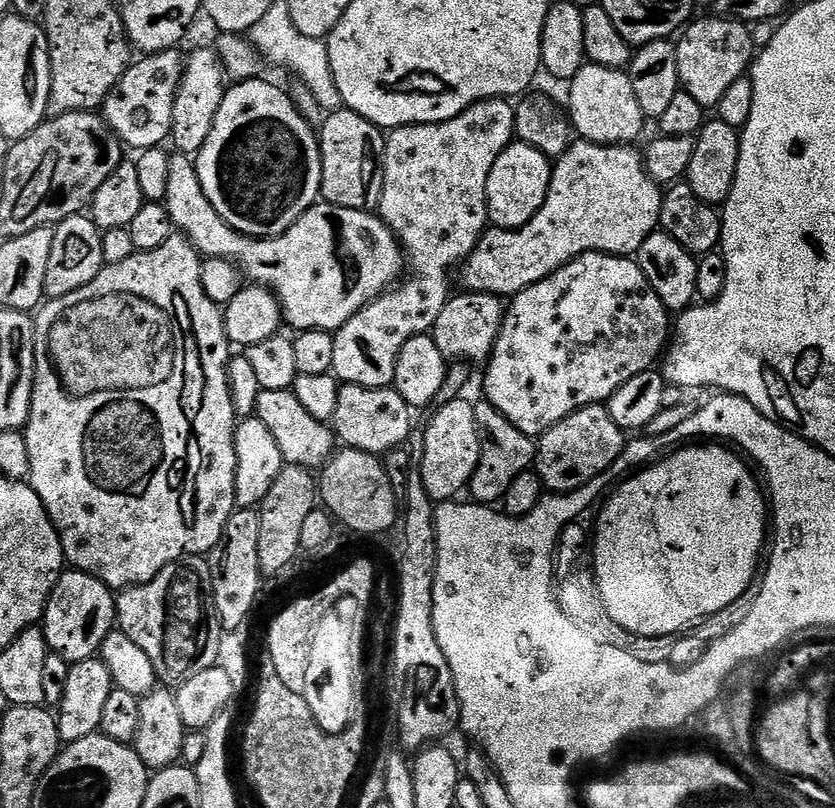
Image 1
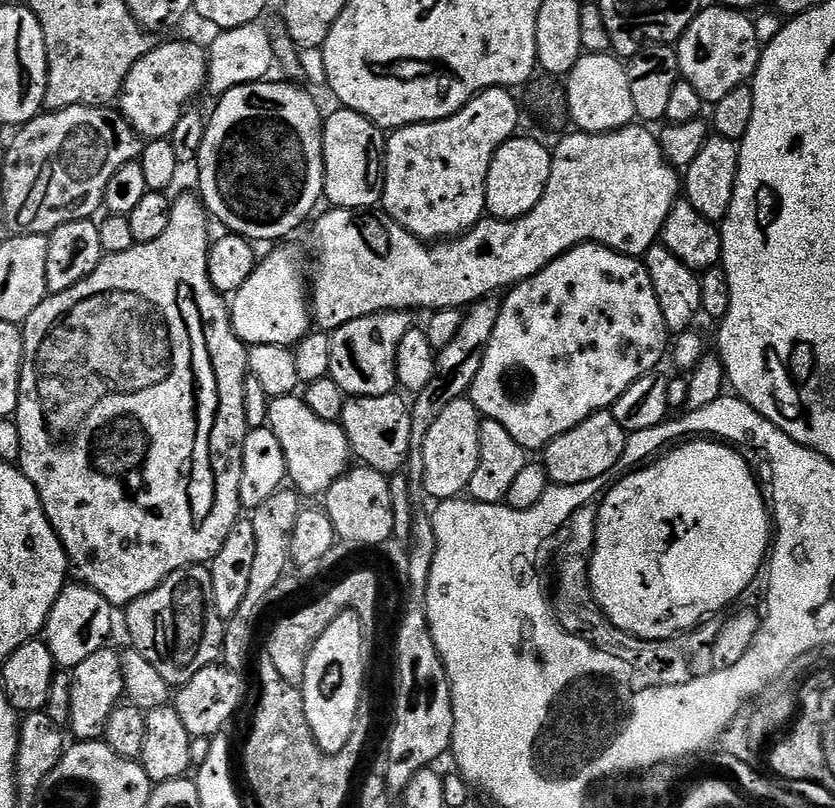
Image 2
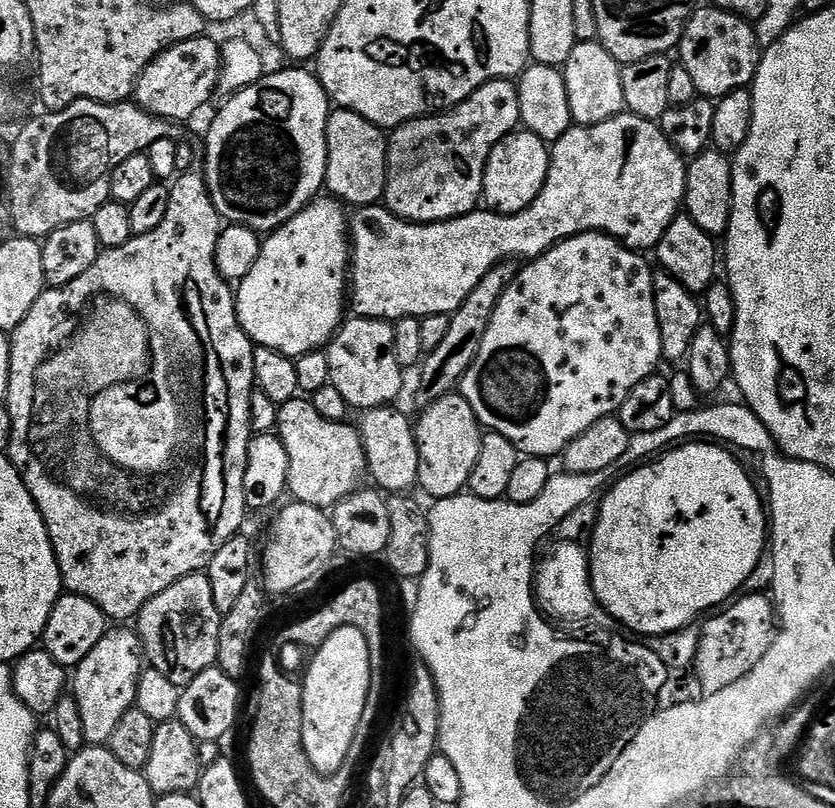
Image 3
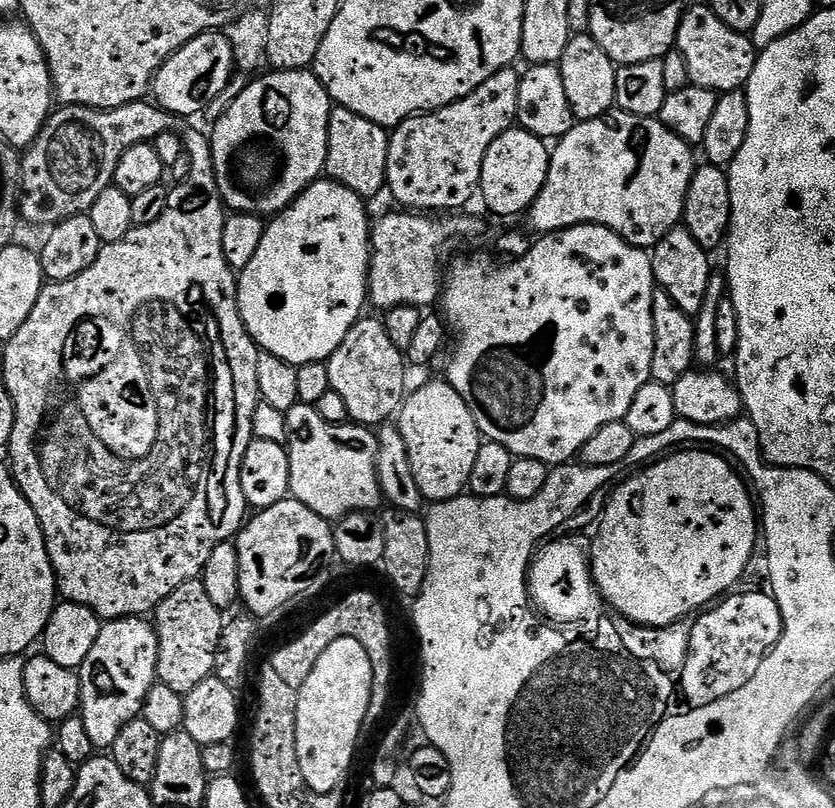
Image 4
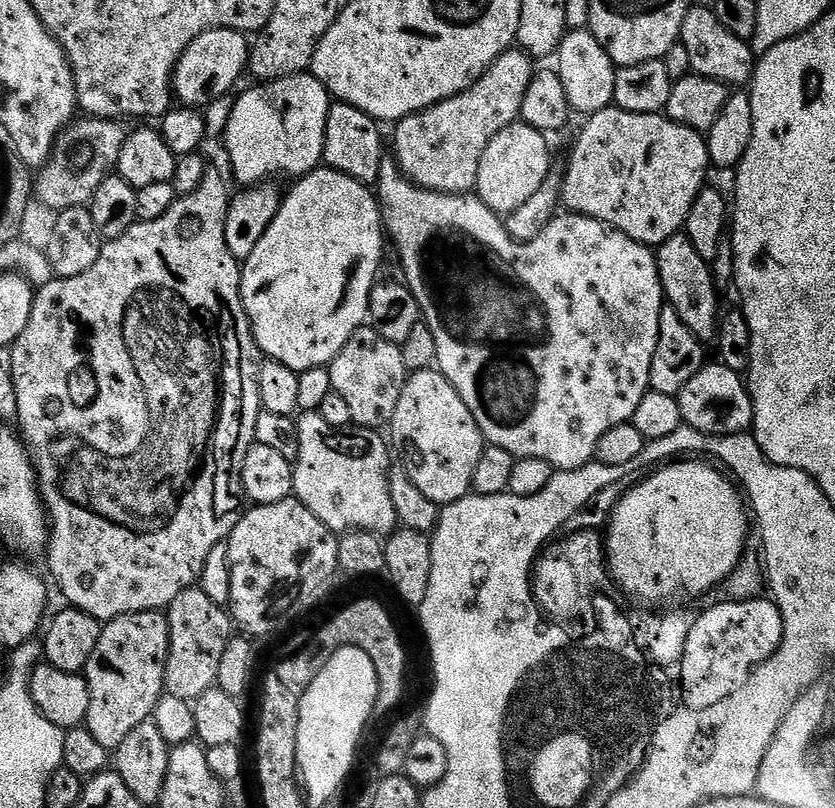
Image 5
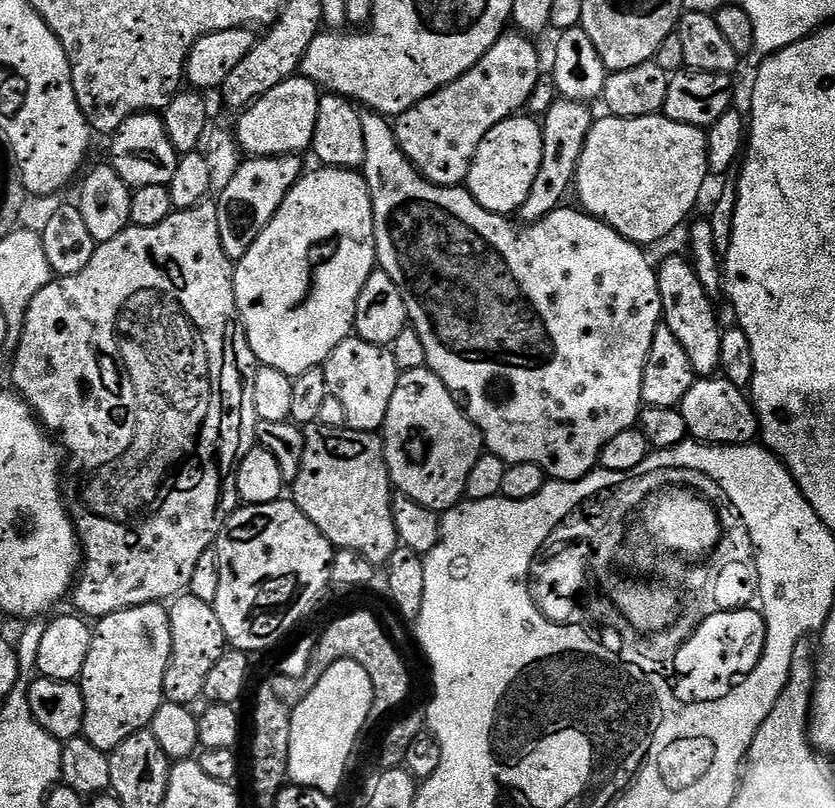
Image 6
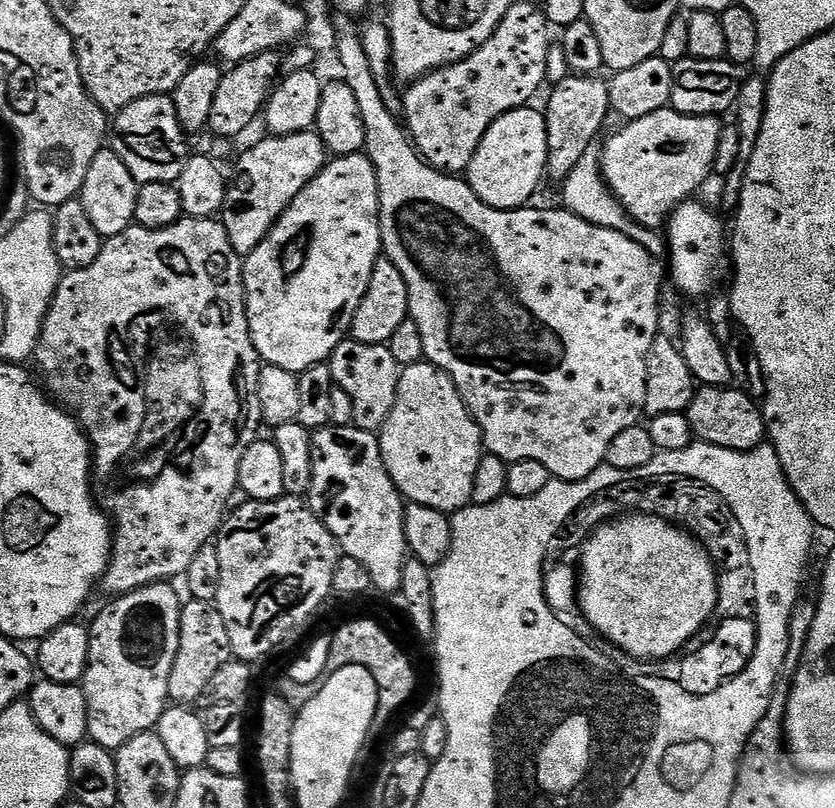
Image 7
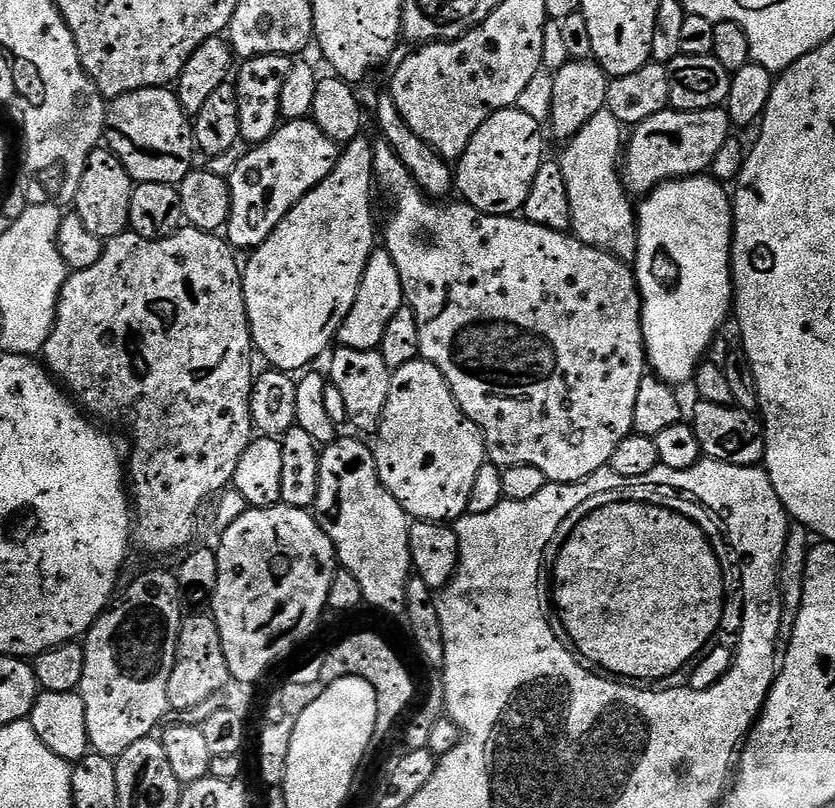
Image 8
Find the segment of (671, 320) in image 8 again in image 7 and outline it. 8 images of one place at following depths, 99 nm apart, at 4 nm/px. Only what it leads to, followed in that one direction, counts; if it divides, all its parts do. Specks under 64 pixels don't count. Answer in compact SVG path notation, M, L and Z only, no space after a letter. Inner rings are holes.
M697 202L679 204L666 221L668 228L668 252L672 255L672 280L680 292L688 296L700 296L712 284L712 271L716 259L726 252L726 228L708 208Z

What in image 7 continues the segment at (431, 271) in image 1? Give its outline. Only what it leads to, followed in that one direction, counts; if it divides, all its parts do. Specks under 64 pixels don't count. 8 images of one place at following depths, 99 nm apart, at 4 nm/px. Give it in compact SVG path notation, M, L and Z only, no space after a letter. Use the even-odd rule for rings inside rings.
M513 3L512 8L502 18L502 22L495 25L491 29L492 37L489 35L485 39L482 46L478 46L478 50L474 50L474 54L470 54L466 58L462 58L458 62L448 64L444 68L437 68L428 73L426 76L421 76L419 80L407 85L408 93L403 93L403 111L402 120L406 125L406 131L416 149L433 168L437 168L439 172L445 174L464 174L467 173L470 162L474 158L474 150L478 150L478 142L482 142L482 138L486 134L486 130L490 130L492 123L498 118L502 118L502 114L506 114L515 108L525 107L536 96L536 91L544 84L544 79L548 76L548 32L550 33L550 25L548 20L539 7L536 8L532 4ZM345 338L332 351L330 367L333 385L346 390L346 398L350 398L352 424L367 432L379 433L394 406L402 371L387 344L367 344Z

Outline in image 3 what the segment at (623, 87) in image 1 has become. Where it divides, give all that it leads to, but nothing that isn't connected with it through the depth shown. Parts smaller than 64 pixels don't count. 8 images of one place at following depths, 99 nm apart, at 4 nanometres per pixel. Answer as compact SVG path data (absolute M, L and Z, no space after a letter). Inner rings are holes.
M581 40L570 50L570 58L562 66L569 95L570 114L577 125L597 124L625 111L622 66L596 40Z

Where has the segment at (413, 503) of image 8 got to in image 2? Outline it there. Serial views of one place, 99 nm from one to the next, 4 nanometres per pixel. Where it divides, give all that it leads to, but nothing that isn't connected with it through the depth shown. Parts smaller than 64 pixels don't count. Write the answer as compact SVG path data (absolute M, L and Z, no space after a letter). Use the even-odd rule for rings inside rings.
M461 398L450 402L430 426L424 440L422 488L433 496L433 501L457 499L467 489L470 478L474 478L474 470L478 470L481 419L471 399Z

